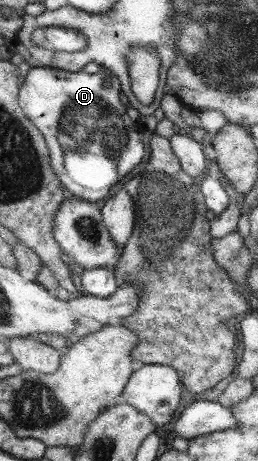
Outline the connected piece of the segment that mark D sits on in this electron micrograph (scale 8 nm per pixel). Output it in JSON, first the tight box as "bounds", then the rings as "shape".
{"bounds":[18,66,151,203],"shape":[[[31,66],[28,69],[23,83],[23,88],[19,89],[18,105],[22,106],[22,112],[34,124],[34,126],[42,133],[47,147],[49,147],[50,166],[53,173],[58,177],[61,186],[67,195],[83,198],[85,201],[93,203],[97,199],[103,197],[111,197],[113,189],[120,188],[125,178],[138,166],[143,165],[149,158],[149,149],[151,144],[148,143],[149,134],[141,125],[139,119],[131,120],[131,113],[127,113],[127,105],[123,105],[123,89],[119,85],[119,78],[111,75],[109,70],[99,69],[97,73],[85,73],[83,70],[75,73],[54,68],[53,66]]]}

